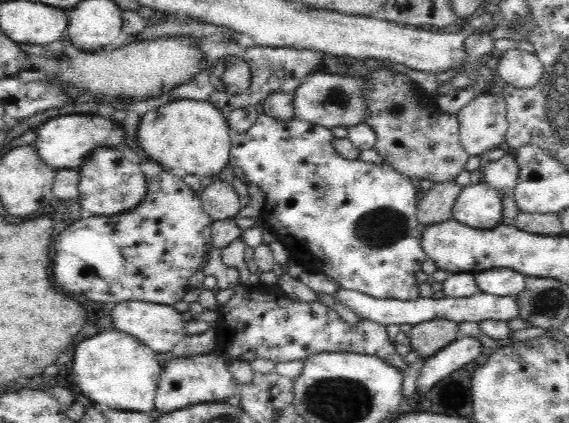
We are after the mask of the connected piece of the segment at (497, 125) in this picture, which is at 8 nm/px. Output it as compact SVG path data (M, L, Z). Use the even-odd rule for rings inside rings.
M499 93L472 99L458 111L460 143L468 157L479 156L504 143L507 133L505 100Z

